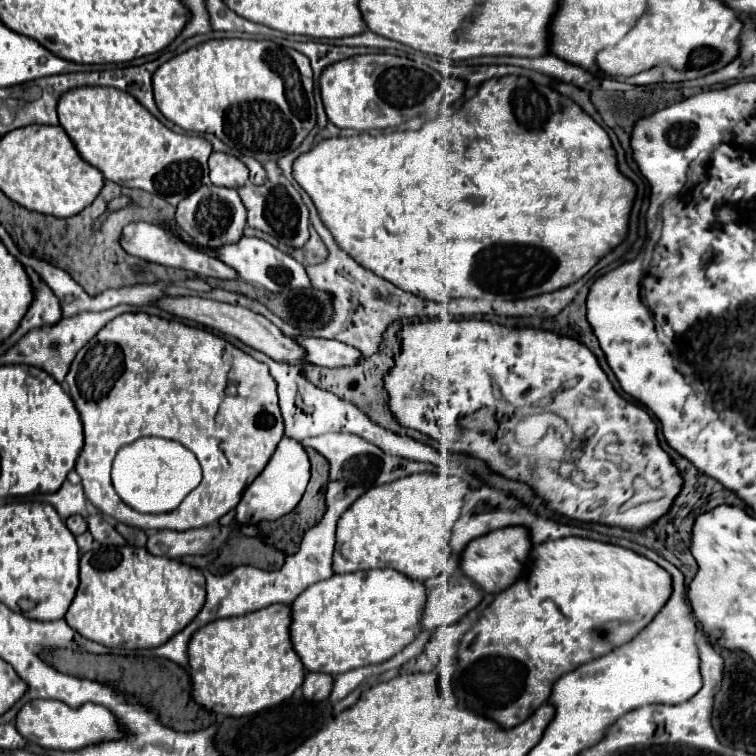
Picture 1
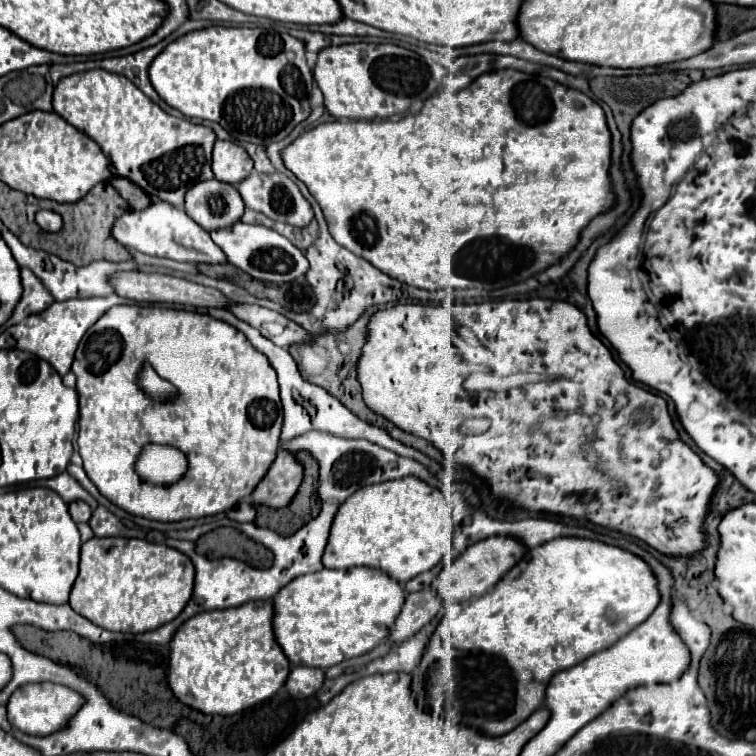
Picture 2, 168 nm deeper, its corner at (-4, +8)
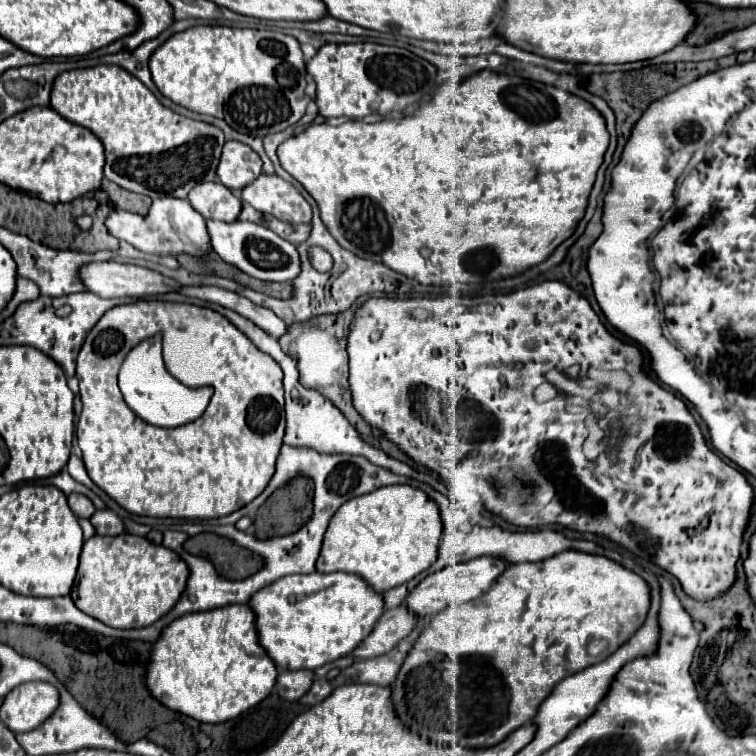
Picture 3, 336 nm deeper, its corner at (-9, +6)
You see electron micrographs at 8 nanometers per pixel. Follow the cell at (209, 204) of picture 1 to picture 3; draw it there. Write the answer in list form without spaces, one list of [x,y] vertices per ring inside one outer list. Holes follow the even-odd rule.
[[[203,182],[195,186],[189,194],[189,202],[205,220],[235,222],[241,212],[241,200],[221,182]]]

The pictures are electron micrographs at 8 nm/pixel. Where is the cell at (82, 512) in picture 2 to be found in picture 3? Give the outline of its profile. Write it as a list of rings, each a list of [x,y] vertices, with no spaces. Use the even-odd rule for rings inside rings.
[[[69,494],[69,506],[77,518],[91,518],[95,512],[95,506],[83,494]]]

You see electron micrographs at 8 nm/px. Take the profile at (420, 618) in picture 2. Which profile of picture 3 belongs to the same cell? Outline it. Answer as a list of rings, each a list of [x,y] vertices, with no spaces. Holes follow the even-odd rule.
[[[397,606],[391,610],[385,610],[385,614],[375,624],[375,630],[363,640],[359,650],[353,654],[357,658],[373,658],[387,654],[401,642],[417,624],[417,616],[407,606]]]

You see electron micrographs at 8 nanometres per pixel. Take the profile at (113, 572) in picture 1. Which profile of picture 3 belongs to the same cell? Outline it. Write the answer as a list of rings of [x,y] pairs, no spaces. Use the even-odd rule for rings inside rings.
[[[93,536],[83,544],[73,602],[79,610],[111,628],[143,628],[175,606],[187,586],[187,574],[187,564],[179,554],[143,536]]]

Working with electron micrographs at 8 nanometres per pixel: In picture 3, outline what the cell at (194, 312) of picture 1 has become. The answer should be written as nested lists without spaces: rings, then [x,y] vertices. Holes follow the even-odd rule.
[[[93,262],[81,268],[83,284],[89,292],[101,296],[101,298],[145,298],[145,296],[159,296],[169,292],[179,292],[181,284],[173,278],[167,278],[155,270],[141,268],[135,264],[121,264],[121,262]]]

